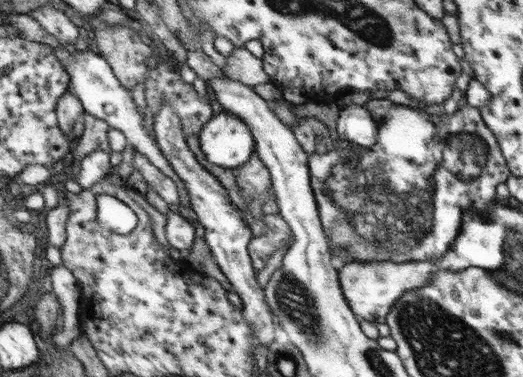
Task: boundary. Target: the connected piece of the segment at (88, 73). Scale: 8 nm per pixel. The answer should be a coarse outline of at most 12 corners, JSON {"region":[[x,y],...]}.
{"region":[[89,49],[58,53],[87,113],[108,121],[128,144],[187,186],[146,129],[135,92],[109,61]]}

